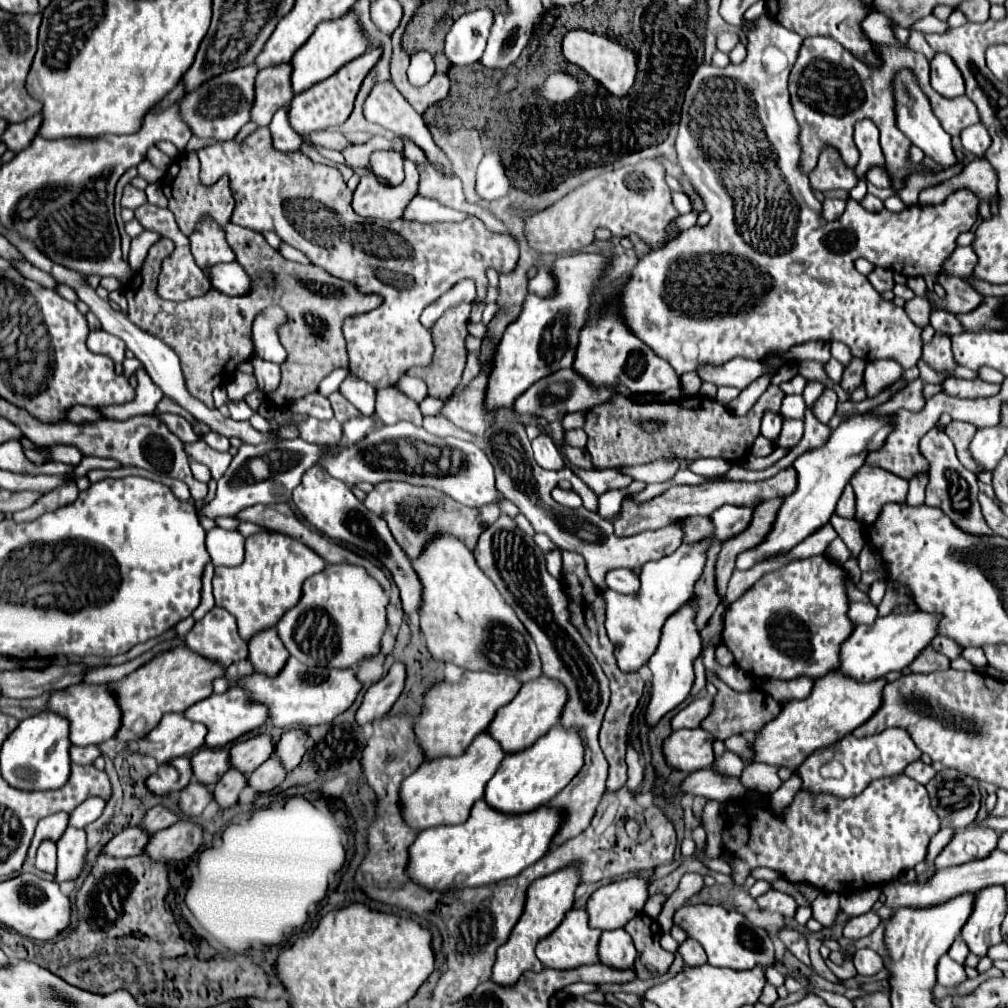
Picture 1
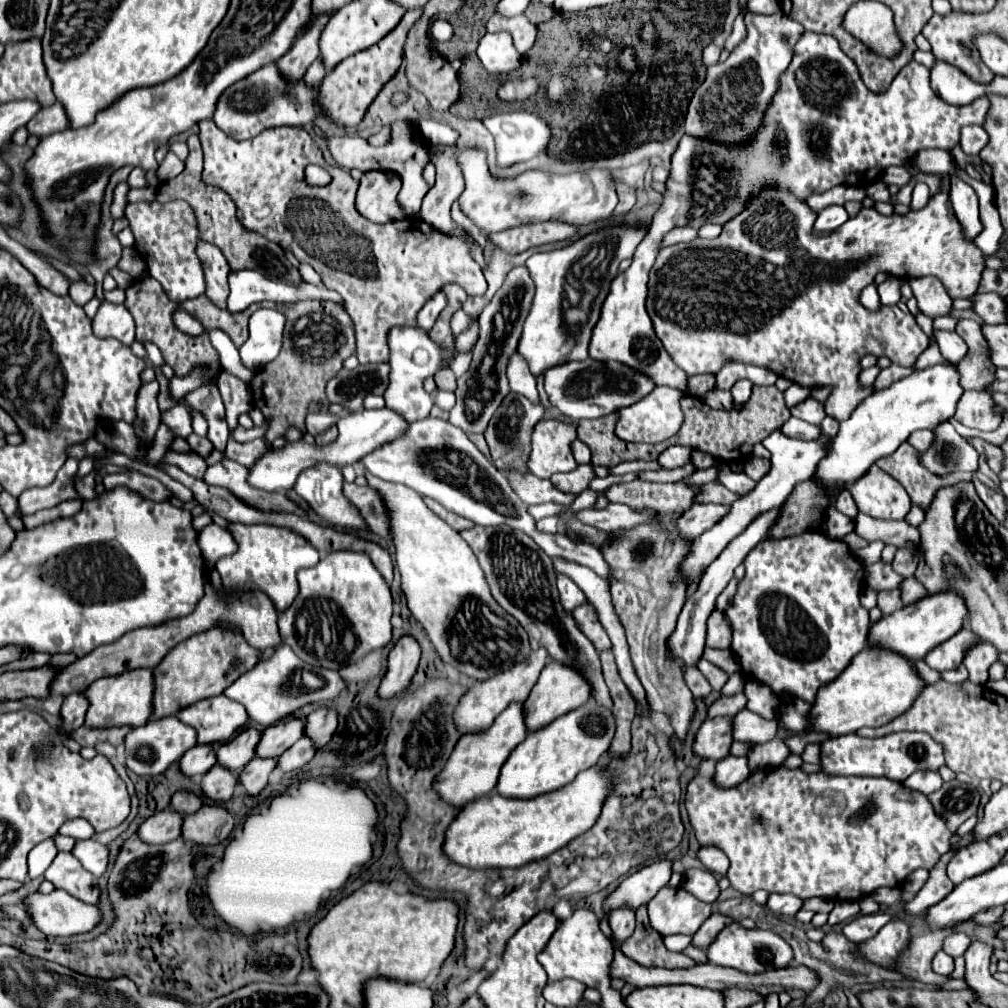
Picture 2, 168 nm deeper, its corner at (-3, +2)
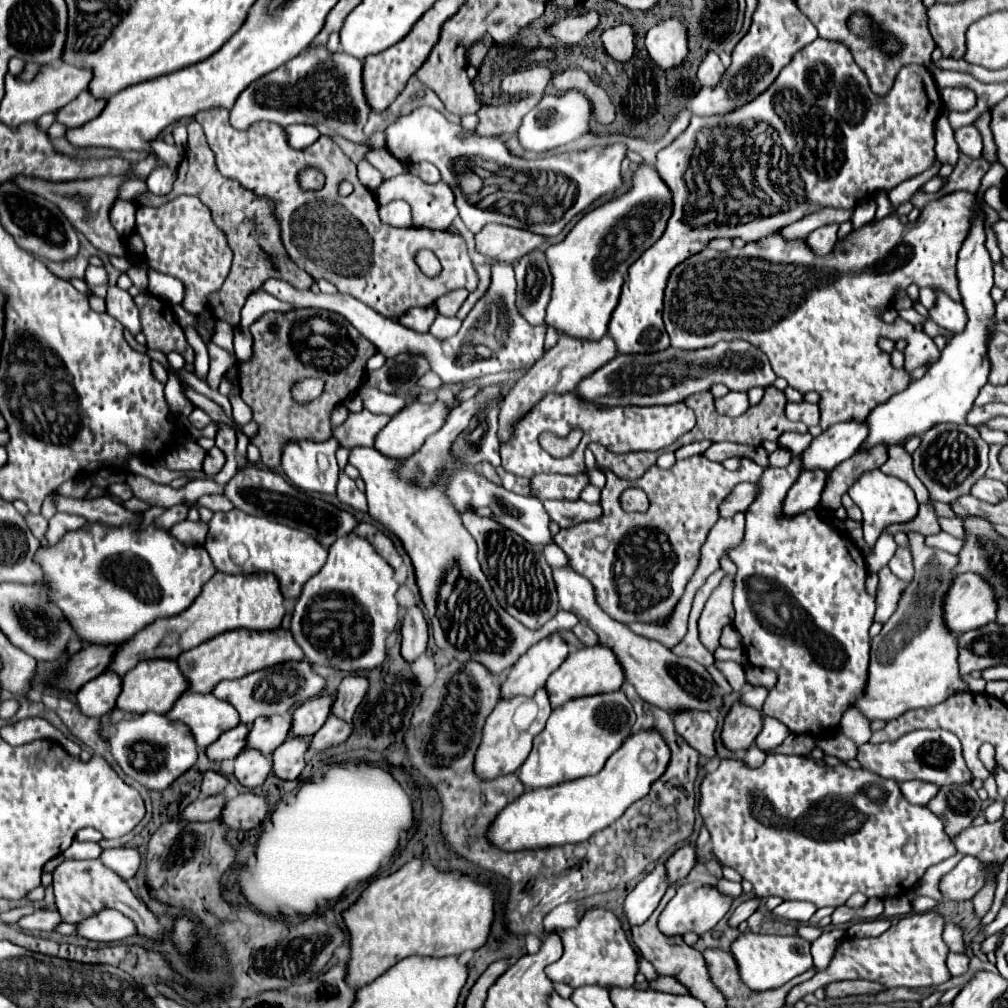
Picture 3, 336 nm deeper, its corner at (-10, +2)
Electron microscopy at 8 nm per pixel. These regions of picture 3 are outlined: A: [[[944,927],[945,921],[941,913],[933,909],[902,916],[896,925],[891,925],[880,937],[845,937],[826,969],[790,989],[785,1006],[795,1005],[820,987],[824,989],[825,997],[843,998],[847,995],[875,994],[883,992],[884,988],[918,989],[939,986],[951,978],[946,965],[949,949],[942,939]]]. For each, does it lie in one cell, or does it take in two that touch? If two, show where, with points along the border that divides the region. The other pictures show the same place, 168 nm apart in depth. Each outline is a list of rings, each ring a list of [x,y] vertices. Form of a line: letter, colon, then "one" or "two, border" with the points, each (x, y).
A: two, border (821, 987), (833, 980), (841, 979), (872, 980), (879, 982), (884, 987)

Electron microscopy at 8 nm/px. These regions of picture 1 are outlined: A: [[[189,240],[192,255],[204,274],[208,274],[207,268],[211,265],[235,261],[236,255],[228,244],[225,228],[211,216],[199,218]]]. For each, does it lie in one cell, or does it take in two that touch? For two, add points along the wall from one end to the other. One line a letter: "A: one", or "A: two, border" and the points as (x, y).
A: one

